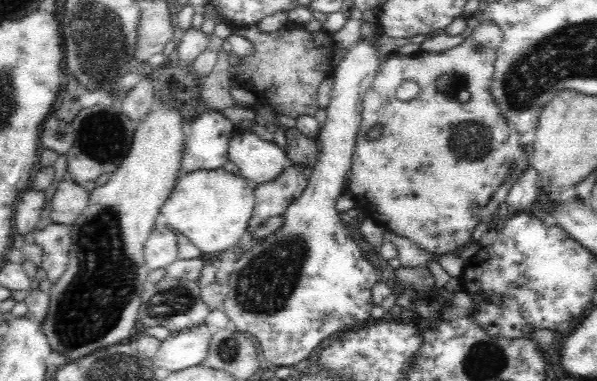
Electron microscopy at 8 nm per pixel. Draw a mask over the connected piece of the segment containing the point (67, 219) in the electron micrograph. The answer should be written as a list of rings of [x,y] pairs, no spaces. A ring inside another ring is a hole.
[[[64,178],[50,201],[49,218],[52,222],[70,227],[89,203],[89,193],[81,184]]]

